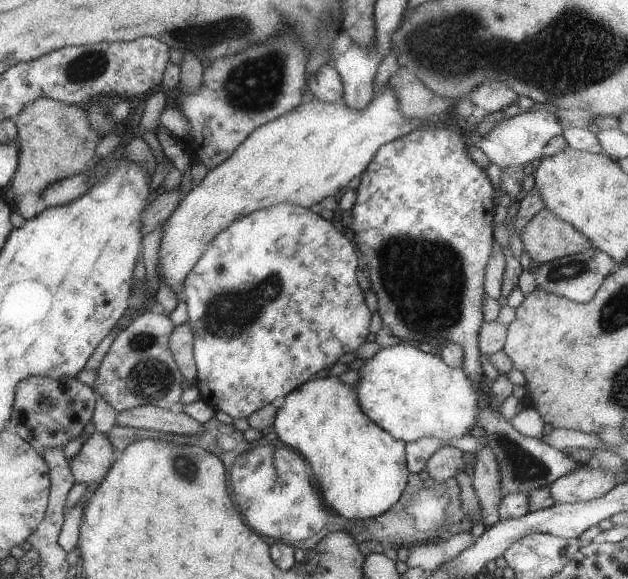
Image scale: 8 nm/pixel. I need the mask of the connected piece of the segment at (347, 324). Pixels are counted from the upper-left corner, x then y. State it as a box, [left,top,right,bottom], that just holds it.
[182,203,370,420]

